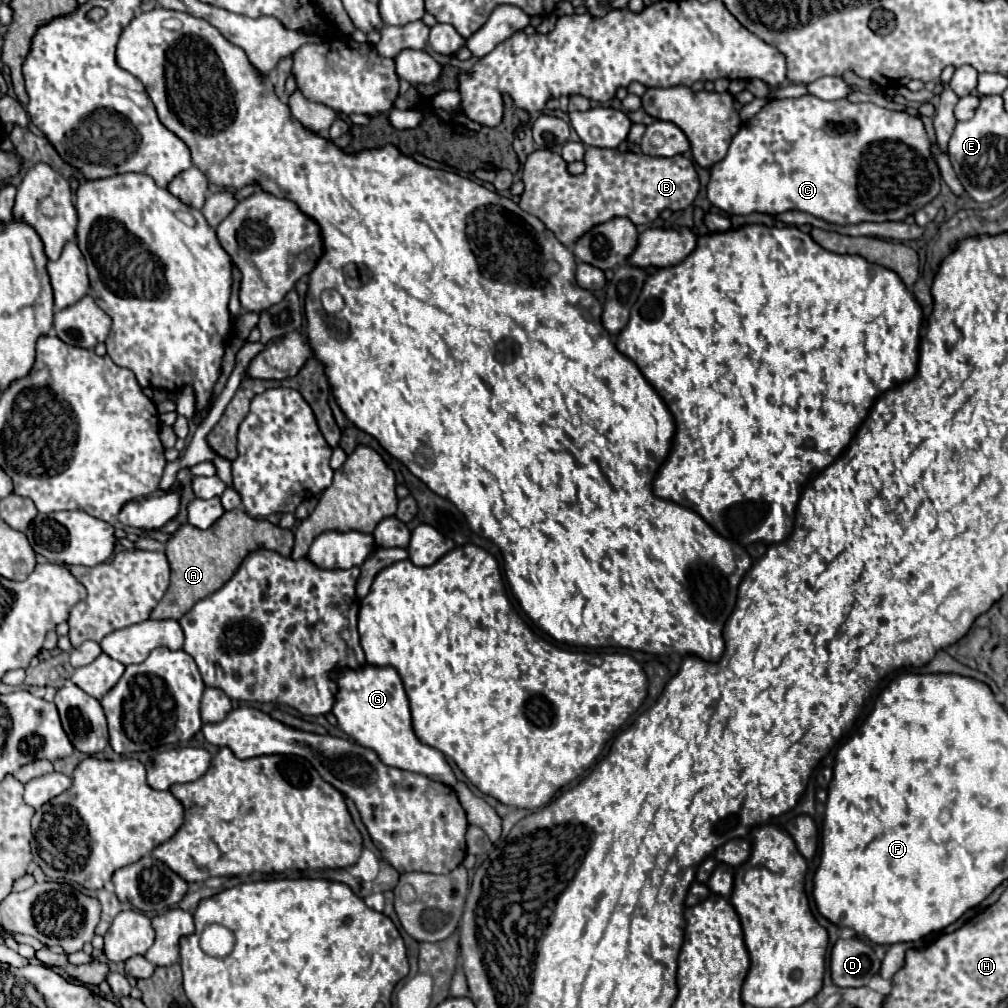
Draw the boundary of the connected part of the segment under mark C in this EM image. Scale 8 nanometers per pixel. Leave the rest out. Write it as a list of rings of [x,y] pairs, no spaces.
[[[803,95],[803,97],[797,97],[797,99],[771,101],[755,117],[751,117],[749,121],[743,123],[739,133],[733,137],[725,159],[711,167],[711,179],[709,179],[709,185],[707,185],[707,197],[709,197],[709,201],[715,207],[723,209],[729,215],[749,215],[753,211],[771,213],[771,215],[785,213],[785,211],[805,211],[805,213],[809,213],[813,217],[819,217],[819,219],[823,219],[827,223],[843,227],[843,225],[855,225],[855,223],[863,223],[863,221],[871,221],[871,223],[905,221],[907,215],[913,215],[917,209],[921,209],[923,205],[931,203],[937,197],[939,185],[941,185],[939,167],[935,163],[935,157],[931,153],[931,141],[929,141],[929,137],[927,137],[919,117],[909,115],[909,113],[889,111],[889,109],[877,107],[875,103],[851,103],[847,99],[823,101],[823,99],[817,99],[813,95]]]

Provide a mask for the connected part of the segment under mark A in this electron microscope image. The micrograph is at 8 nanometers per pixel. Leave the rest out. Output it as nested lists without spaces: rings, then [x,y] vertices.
[[[243,509],[225,511],[223,517],[205,531],[195,529],[189,523],[181,525],[165,543],[165,555],[171,565],[171,585],[151,611],[151,619],[181,619],[199,599],[221,589],[239,569],[243,559],[257,549],[271,549],[289,557],[293,549],[293,531],[263,519],[253,519]]]

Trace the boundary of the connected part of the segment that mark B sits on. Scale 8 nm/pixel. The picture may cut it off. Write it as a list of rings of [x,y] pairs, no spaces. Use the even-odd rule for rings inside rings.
[[[623,141],[619,147],[615,149],[597,149],[597,147],[587,147],[585,153],[585,173],[583,175],[571,175],[567,171],[567,163],[561,159],[561,155],[549,151],[549,149],[539,149],[533,151],[523,167],[523,183],[525,183],[525,191],[521,195],[519,207],[535,217],[539,217],[547,229],[551,229],[555,233],[555,237],[571,247],[585,231],[589,231],[593,225],[597,223],[605,223],[613,217],[627,217],[631,219],[635,225],[639,223],[651,223],[655,221],[665,209],[671,211],[679,211],[679,209],[687,209],[697,193],[699,193],[699,177],[695,173],[693,163],[683,157],[683,155],[675,155],[675,157],[649,157],[641,151],[639,145],[631,143],[631,141]],[[575,189],[583,189],[583,195],[575,195]]]

